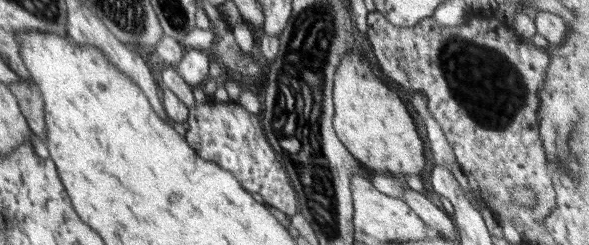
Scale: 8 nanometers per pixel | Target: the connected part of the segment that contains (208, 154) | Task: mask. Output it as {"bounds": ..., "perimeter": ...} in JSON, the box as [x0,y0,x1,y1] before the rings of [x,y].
{"bounds":[186,99,299,216],"perimeter":[[[208,99],[205,103],[196,102],[195,107],[189,109],[187,123],[186,142],[203,159],[229,171],[250,194],[259,193],[268,205],[287,216],[299,213],[296,191],[258,116],[245,110],[238,102]]]}

